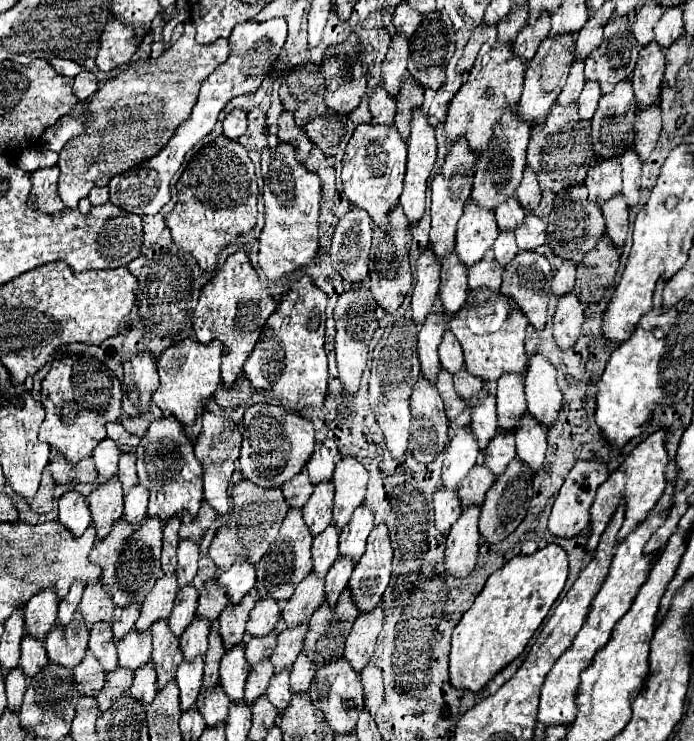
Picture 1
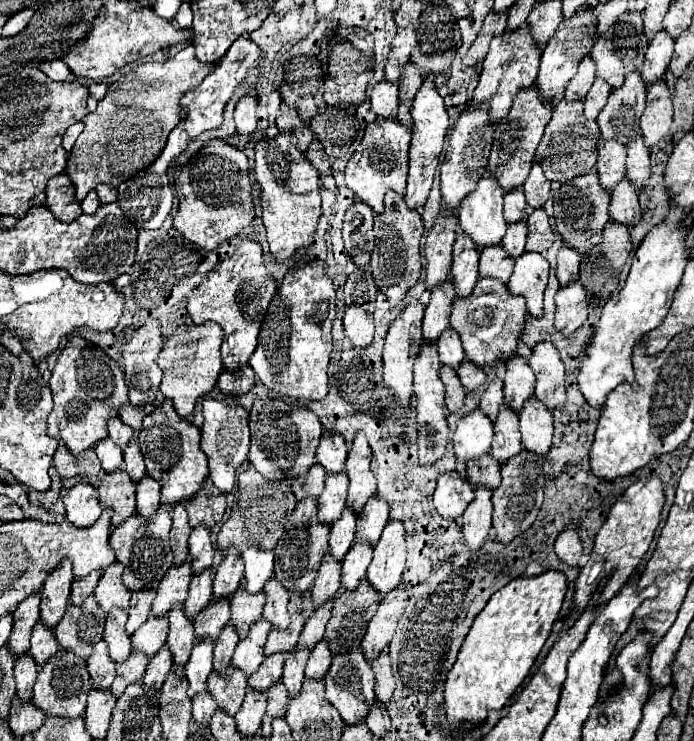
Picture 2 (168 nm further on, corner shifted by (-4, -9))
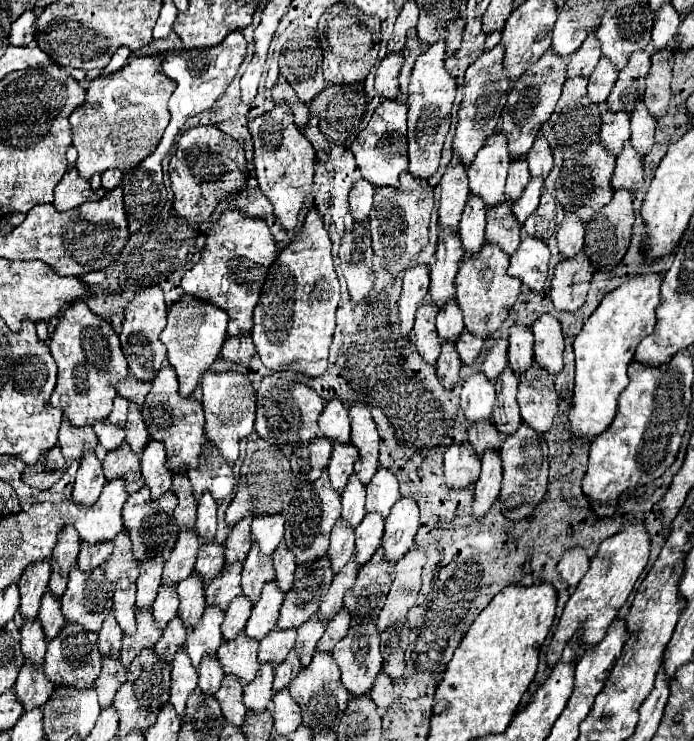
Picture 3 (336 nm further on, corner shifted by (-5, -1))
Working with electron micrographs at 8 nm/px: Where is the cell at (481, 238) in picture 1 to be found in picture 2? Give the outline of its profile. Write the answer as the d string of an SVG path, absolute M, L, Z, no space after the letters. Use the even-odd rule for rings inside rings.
M486 174L460 206L458 224L478 250L496 246L504 238L508 224L502 216L502 196L504 190L490 174Z

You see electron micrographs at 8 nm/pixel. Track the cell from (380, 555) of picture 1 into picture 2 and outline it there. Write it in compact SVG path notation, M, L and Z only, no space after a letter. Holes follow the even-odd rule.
M390 520L374 546L374 558L368 566L366 580L384 598L400 584L404 572L406 546L404 546L404 526L398 520Z

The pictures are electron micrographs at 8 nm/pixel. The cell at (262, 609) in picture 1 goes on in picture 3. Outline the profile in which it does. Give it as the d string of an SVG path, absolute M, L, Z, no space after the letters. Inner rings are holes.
M285 544L273 552L273 562L275 562L275 582L277 586L287 592L293 584L293 574L295 574L295 558L285 550Z

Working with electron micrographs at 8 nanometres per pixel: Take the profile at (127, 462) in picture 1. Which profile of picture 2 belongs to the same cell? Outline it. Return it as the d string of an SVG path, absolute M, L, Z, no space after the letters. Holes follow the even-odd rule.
M130 442L124 450L124 470L130 474L132 482L138 484L140 478L146 476L146 470L144 470L144 460L142 460L142 454L140 454L140 448L136 442Z

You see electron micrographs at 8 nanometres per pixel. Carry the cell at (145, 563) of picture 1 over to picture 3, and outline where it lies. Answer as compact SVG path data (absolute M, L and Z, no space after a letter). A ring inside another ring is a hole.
M143 486L141 490L137 490L137 494L131 494L127 498L123 506L123 522L125 522L125 528L129 530L129 538L133 542L133 554L137 560L147 560L155 556L161 556L167 560L169 548L173 550L179 536L179 526L173 518L175 506L177 506L177 496L171 490L165 492L161 498L153 500L149 494L149 488Z

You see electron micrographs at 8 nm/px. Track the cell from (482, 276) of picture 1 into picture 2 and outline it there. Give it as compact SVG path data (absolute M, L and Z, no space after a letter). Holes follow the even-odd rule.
M500 244L482 250L478 268L480 278L496 278L506 284L510 280L512 270L514 270L514 260L504 252L504 248L500 248Z

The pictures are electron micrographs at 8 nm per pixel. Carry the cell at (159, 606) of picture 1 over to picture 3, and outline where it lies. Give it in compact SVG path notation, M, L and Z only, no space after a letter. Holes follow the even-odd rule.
M195 528L193 530L181 530L179 540L177 540L169 560L165 562L163 580L169 584L177 584L177 582L185 580L187 576L191 576L191 572L195 568L197 550L199 550L199 538L197 538Z

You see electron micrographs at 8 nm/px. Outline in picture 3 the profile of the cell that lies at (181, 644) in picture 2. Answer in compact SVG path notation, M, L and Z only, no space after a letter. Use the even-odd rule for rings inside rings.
M193 572L189 578L181 580L177 584L177 592L179 592L179 616L185 622L187 628L191 628L193 624L199 622L201 614L205 612L205 586L201 582L201 576L197 572Z

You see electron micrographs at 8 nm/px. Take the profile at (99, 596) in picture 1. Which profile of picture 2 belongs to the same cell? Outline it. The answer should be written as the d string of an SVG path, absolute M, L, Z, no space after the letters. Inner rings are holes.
M114 562L108 566L108 570L102 572L102 578L98 580L94 598L104 614L110 614L112 608L128 608L130 590L124 590L122 586L122 570L124 566L120 562Z

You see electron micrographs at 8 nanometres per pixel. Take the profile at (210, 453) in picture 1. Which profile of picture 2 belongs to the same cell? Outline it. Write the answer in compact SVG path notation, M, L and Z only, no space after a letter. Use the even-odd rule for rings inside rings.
M206 398L202 404L202 414L204 414L204 426L202 426L200 448L208 456L210 478L222 494L230 494L236 484L236 472L248 454L248 444L250 444L248 414L238 406L236 398L234 400Z

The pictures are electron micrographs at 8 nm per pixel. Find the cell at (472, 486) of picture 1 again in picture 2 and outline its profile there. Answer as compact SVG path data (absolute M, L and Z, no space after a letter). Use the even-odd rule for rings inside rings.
M486 454L480 460L468 464L466 478L474 484L474 488L488 486L490 490L494 490L496 486L500 486L500 464L490 454Z

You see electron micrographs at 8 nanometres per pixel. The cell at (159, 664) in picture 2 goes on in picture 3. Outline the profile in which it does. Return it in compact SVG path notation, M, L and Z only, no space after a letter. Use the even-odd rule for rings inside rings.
M175 616L175 618L169 622L169 626L165 628L165 632L163 632L163 636L159 638L159 642L155 644L155 652L157 652L159 656L163 656L167 662L171 662L173 656L175 656L175 652L183 646L185 638L187 638L187 626L183 626L183 624L181 624L181 618Z

